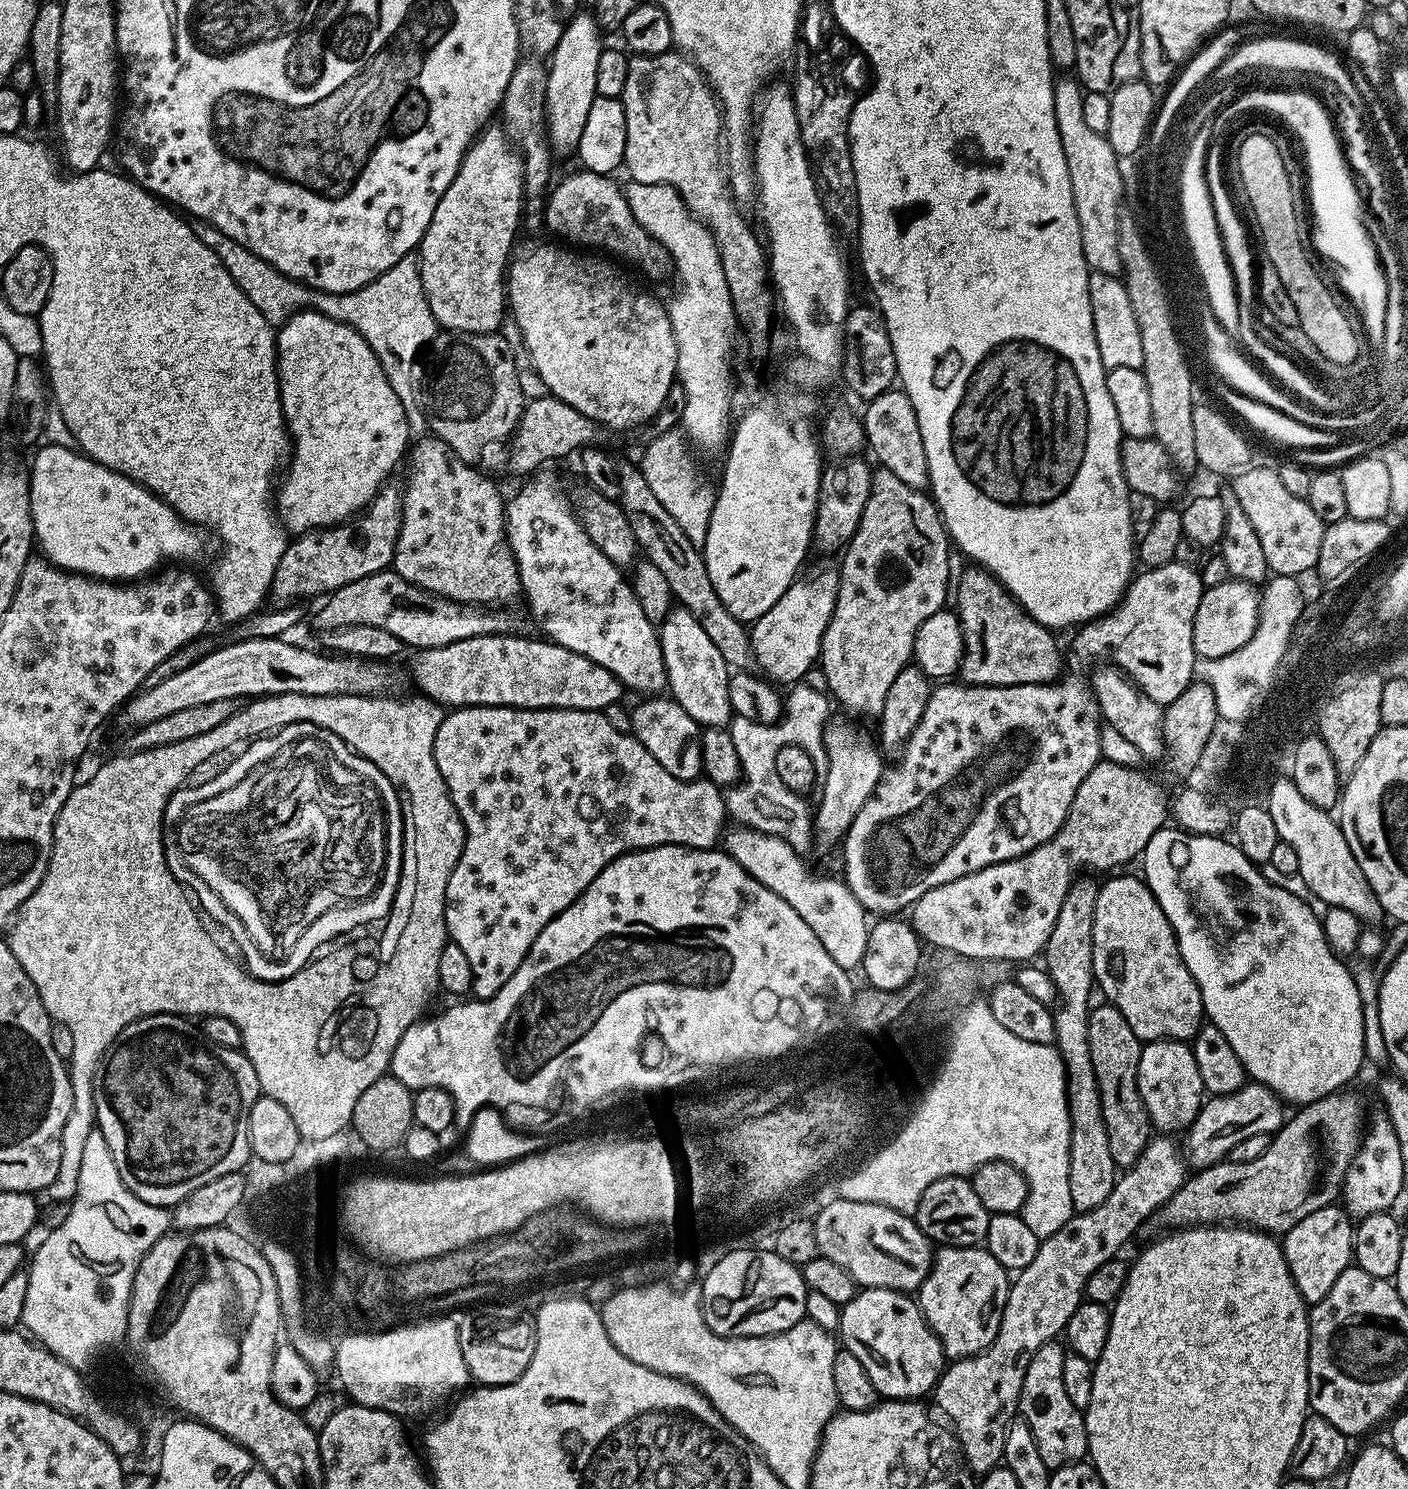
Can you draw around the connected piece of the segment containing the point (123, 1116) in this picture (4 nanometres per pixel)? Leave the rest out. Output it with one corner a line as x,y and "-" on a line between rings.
154,1014
126,1026
106,1050
94,1078
96,1128
114,1154
122,1182
141,1204
175,1206
198,1186
206,1186
222,1174
241,1171
250,1157
250,1106
262,1094
258,1074
240,1048
218,1046
192,1024
183,1016

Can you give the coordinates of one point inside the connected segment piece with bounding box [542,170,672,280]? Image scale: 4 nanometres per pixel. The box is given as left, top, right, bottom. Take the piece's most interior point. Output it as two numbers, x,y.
587,208

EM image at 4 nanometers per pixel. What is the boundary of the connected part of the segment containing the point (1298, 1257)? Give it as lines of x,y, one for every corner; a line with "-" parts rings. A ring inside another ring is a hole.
1339,1203
1322,1206
1322,1210
1314,1210
1298,1226
1283,1233
1282,1247
1286,1266
1294,1278
1294,1286
1298,1286
1298,1294
1302,1294
1304,1303
1311,1306
1322,1302
1326,1294
1330,1294
1334,1282
1338,1282
1338,1274
1346,1270
1352,1263
1352,1234
1354,1220
1348,1216

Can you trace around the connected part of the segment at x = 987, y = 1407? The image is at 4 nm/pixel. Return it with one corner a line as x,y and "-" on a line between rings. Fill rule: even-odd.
1160,1134
1149,1140
1138,1162
1117,1175
1114,1190
1110,1190
1110,1198
1106,1198
1102,1206
1089,1212
1076,1212
1066,1222
1066,1226
1058,1230
1058,1234
1050,1234
1050,1238
1040,1241
1040,1249
1038,1254
1034,1254
1034,1262
1019,1269
1011,1281
1006,1306
1002,1310
1002,1322
998,1326
998,1334
994,1334
994,1342
990,1342
985,1352
968,1356
965,1360
951,1361
940,1373
934,1389
936,1404
944,1408
945,1414
952,1419
951,1427
954,1429
962,1459
973,1473
989,1472
1003,1461
1006,1430
1018,1416
1026,1366
1030,1366
1030,1358
1034,1358
1034,1354
1038,1354
1038,1350
1042,1350
1046,1342
1056,1340
1063,1333
1066,1322
1070,1322
1070,1314
1074,1314
1074,1310
1078,1310
1078,1306
1085,1299
1084,1287
1090,1274
1094,1274
1094,1270
1098,1270
1102,1262
1117,1259
1121,1255
1120,1247
1136,1231
1139,1233
1144,1223
1183,1187
1190,1168
1181,1145
1172,1140
1175,1139
1168,1134

